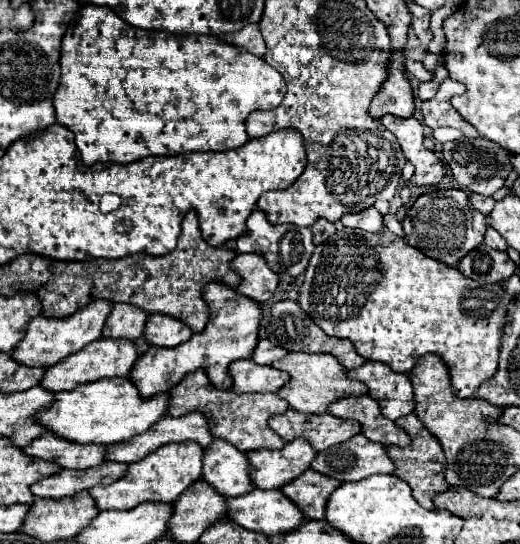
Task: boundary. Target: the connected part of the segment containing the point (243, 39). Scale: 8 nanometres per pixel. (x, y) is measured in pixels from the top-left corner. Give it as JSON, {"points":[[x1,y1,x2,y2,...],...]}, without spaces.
{"points":[[249,24,249,26,245,26,241,32,229,34,229,36,227,36,227,42,233,44,233,46,239,46,239,48,245,48,245,50,253,52,253,54,259,56,259,58,261,58,261,56,265,54,265,50,267,50,257,24]]}

